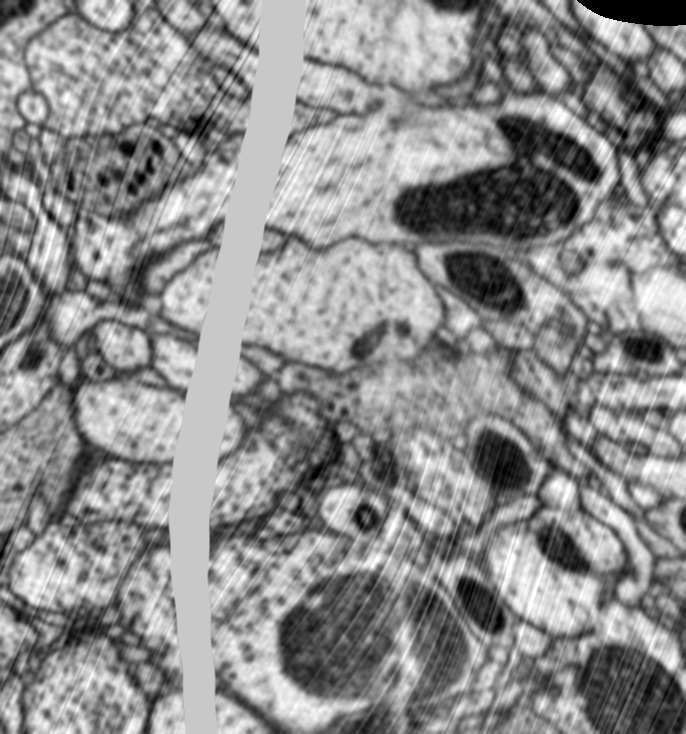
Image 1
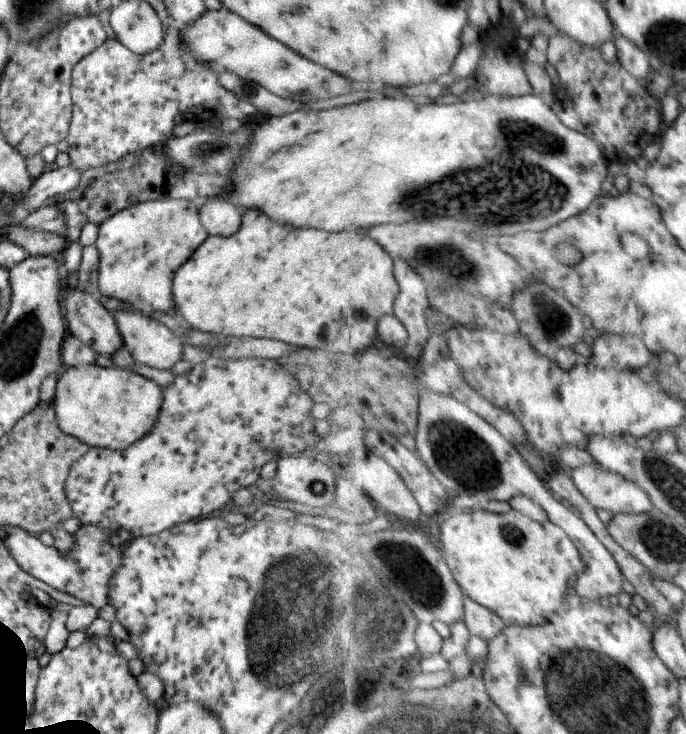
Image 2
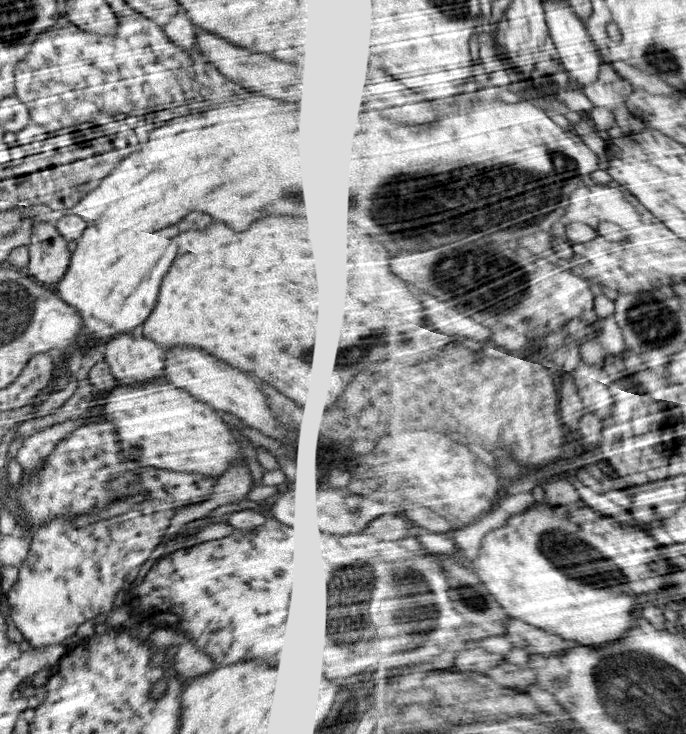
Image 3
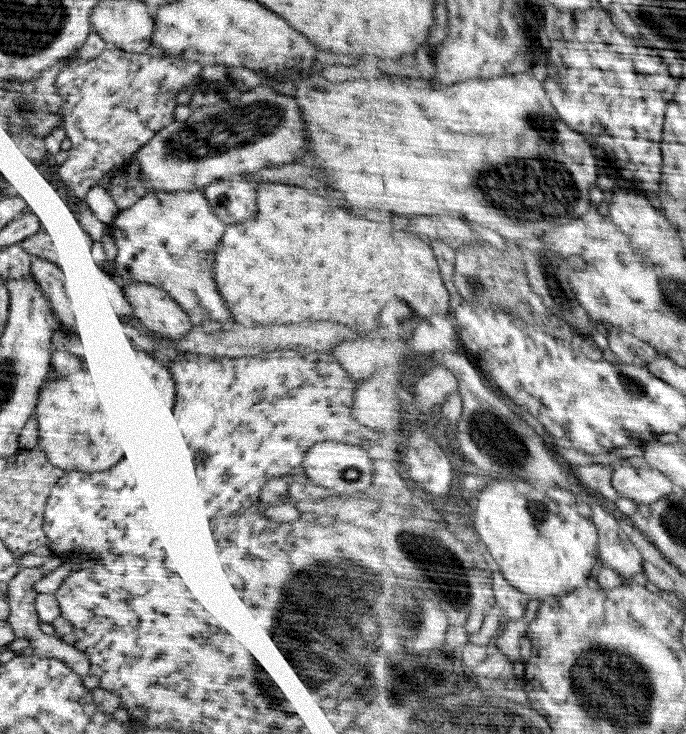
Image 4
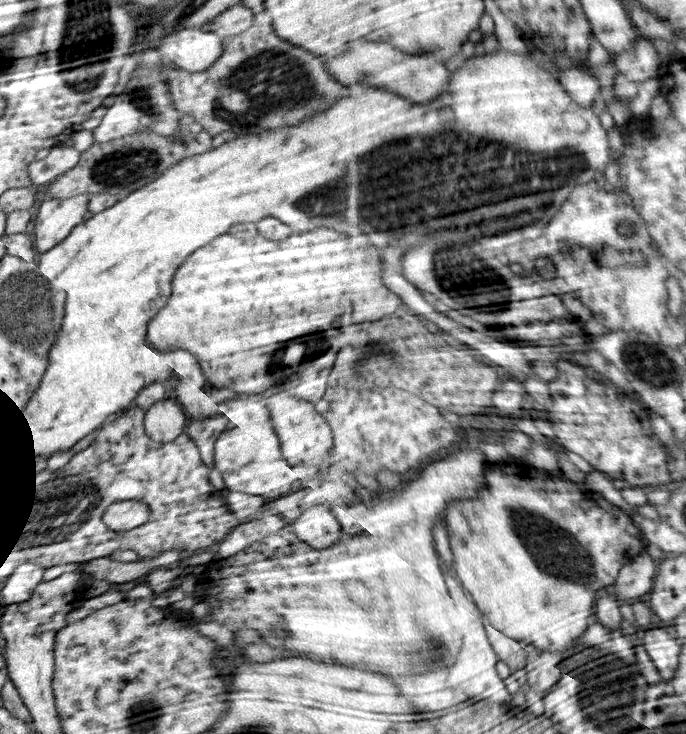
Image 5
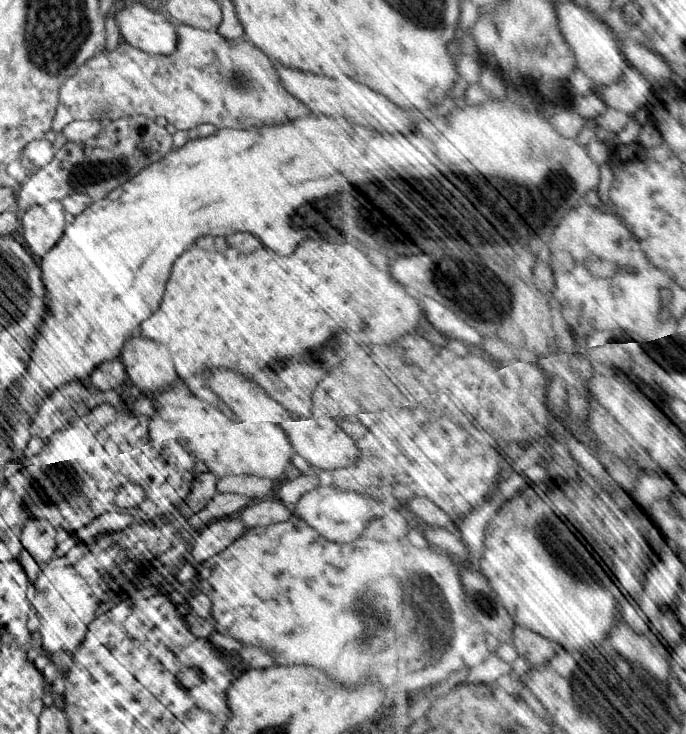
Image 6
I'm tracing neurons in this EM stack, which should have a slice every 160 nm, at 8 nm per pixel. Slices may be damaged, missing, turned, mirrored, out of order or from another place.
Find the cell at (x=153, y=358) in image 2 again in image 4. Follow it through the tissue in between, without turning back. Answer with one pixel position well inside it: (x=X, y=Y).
(x=154, y=310)

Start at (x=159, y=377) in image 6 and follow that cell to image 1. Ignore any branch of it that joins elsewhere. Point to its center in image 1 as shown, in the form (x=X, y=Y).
(x=125, y=348)

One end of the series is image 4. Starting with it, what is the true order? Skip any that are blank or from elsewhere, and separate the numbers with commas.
4, 2, 1, 3, 6, 5

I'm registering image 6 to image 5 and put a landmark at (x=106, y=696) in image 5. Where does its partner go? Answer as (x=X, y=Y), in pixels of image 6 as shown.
(x=149, y=685)

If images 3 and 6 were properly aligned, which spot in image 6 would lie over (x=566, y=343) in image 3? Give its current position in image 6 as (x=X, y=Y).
(x=579, y=359)

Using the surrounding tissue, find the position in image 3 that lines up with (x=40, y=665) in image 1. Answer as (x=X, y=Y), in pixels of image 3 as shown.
(x=37, y=692)

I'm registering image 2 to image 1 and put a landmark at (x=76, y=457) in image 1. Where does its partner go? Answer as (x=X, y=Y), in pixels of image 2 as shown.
(x=87, y=451)

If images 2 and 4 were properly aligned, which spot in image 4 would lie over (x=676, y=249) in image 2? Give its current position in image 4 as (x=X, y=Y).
(x=672, y=256)

